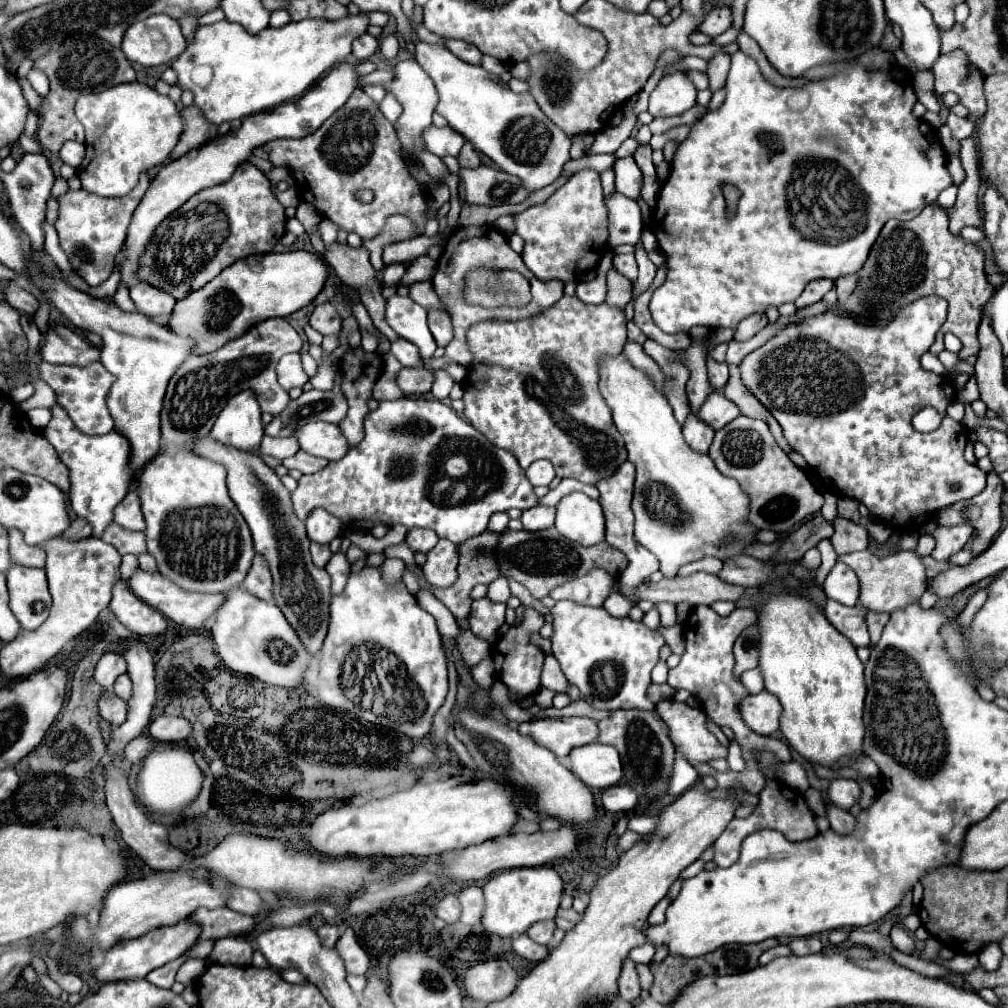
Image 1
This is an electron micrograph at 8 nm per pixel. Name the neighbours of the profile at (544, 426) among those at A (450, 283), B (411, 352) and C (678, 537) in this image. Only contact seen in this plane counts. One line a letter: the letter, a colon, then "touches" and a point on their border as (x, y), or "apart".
A: touches (501, 320)
B: apart
C: touches (608, 405)

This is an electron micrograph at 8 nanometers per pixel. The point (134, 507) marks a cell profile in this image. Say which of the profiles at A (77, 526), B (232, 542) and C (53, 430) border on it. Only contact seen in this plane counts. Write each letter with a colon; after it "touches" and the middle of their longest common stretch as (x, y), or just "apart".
A: apart
B: touches (141, 509)
C: touches (119, 503)

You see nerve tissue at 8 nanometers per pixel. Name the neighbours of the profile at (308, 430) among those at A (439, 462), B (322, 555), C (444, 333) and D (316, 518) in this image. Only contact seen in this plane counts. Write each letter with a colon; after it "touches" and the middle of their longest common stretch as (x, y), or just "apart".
A: touches (340, 458)
B: apart
C: apart
D: apart

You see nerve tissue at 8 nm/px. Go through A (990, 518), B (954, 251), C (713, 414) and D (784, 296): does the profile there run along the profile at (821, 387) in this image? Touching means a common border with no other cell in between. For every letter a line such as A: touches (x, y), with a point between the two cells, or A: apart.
A: touches (962, 499)
B: touches (897, 312)
C: apart
D: apart

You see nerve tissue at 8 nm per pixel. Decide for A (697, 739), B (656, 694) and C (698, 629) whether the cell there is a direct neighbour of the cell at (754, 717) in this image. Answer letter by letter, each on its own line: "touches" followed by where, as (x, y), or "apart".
A: apart
B: apart
C: touches (746, 724)

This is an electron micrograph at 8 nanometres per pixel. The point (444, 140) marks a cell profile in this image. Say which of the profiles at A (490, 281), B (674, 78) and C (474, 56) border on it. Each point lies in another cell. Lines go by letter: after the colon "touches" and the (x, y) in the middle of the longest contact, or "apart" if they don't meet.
A: apart
B: apart
C: apart

